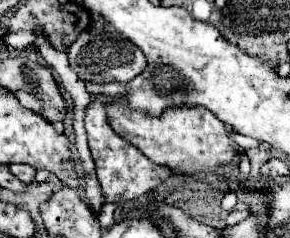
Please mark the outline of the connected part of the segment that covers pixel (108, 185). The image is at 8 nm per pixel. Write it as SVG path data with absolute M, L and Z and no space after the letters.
M96 99L88 109L86 109L86 133L88 133L88 147L92 151L92 159L96 165L96 175L100 181L102 195L106 203L116 203L116 201L132 201L148 191L152 191L156 185L166 181L172 171L162 165L154 165L146 155L142 155L134 145L124 141L114 133L114 129L108 125L104 101Z

